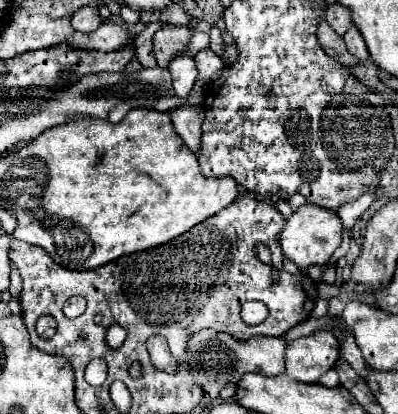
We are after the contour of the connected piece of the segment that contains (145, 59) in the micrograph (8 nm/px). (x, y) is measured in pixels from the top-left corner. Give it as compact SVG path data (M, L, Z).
M152 23L134 39L134 53L136 53L136 59L140 61L142 67L156 65L156 57L152 55L152 35L156 33L158 27L160 27L160 23Z

